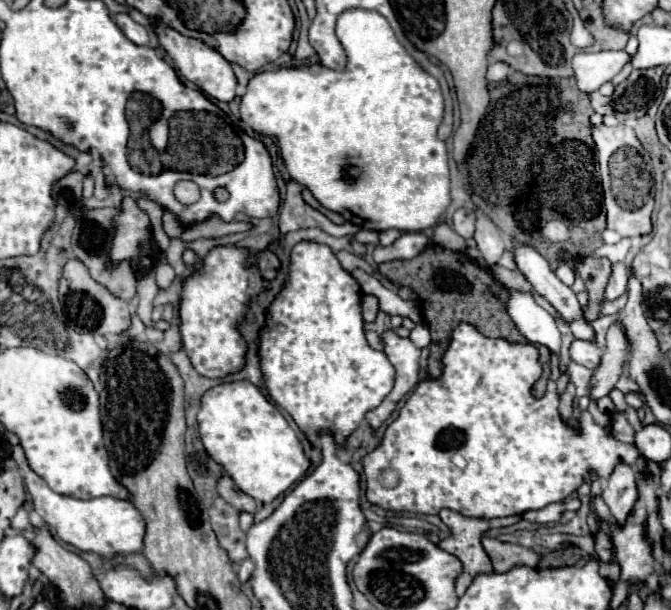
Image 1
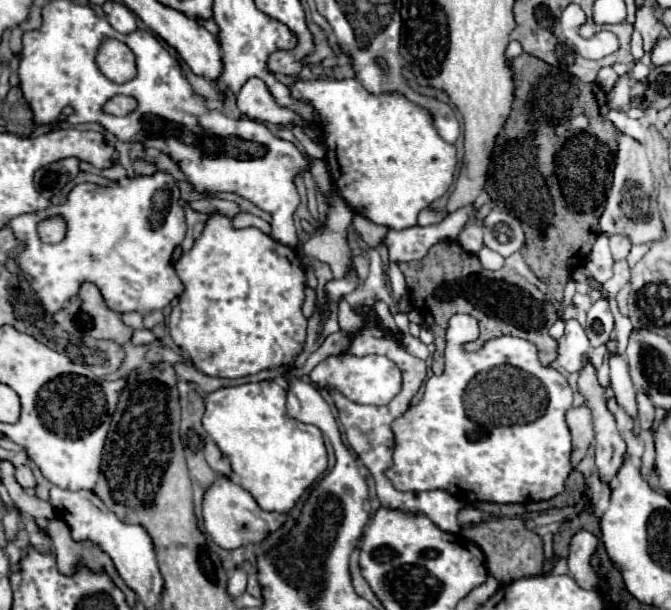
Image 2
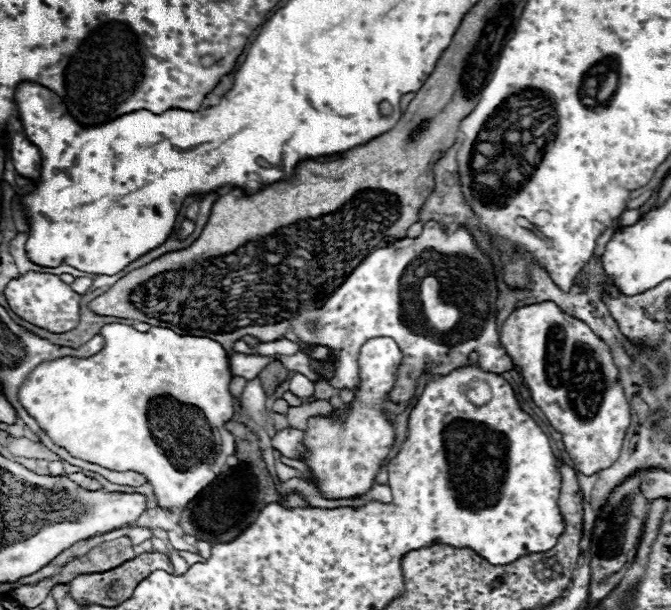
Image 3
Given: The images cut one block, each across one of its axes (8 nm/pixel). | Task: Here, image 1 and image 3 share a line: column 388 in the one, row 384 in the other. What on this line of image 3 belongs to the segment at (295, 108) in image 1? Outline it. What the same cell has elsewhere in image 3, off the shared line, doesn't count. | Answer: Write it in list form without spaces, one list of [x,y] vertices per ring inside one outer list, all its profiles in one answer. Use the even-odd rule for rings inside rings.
[[[106,324],[100,334],[106,336],[106,346],[98,354],[40,364],[20,388],[20,402],[72,456],[116,472],[142,472],[152,482],[160,506],[184,508],[220,474],[220,466],[236,450],[232,432],[224,428],[224,422],[234,416],[236,402],[228,390],[232,378],[228,352],[212,338],[180,336],[162,326],[138,332],[126,324]]]

